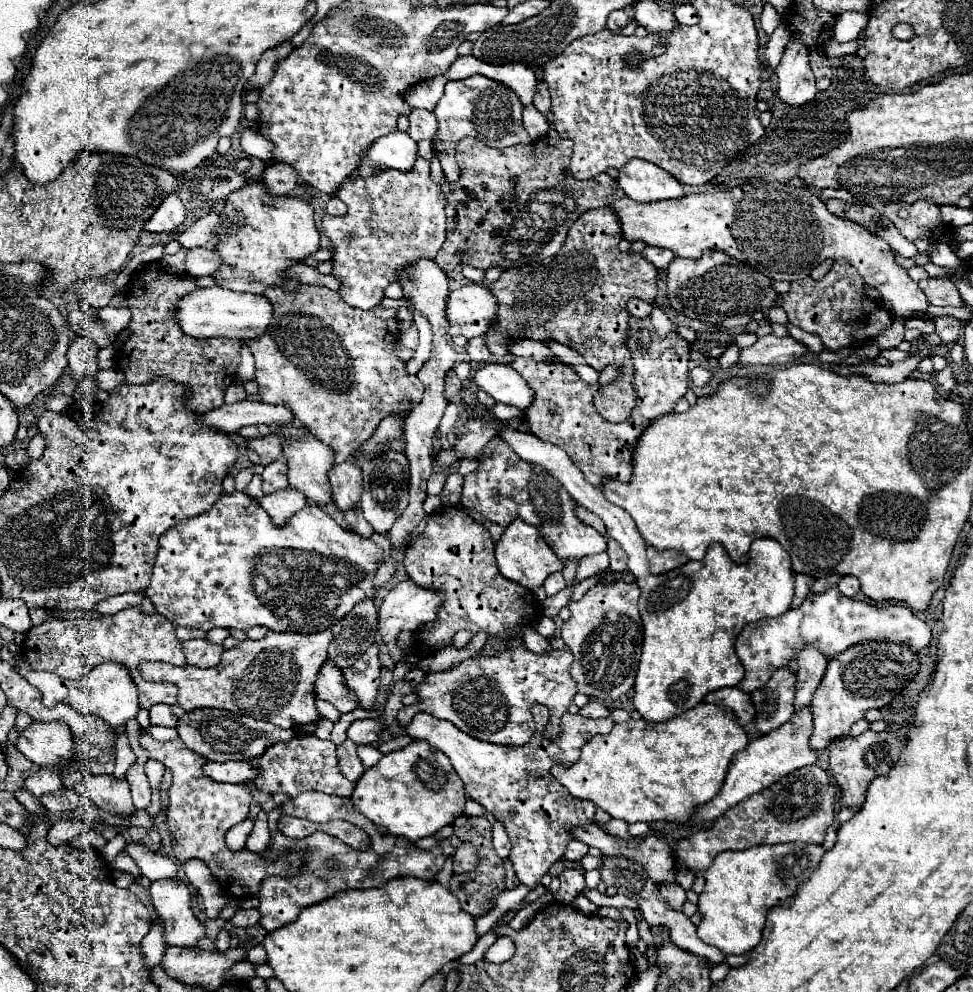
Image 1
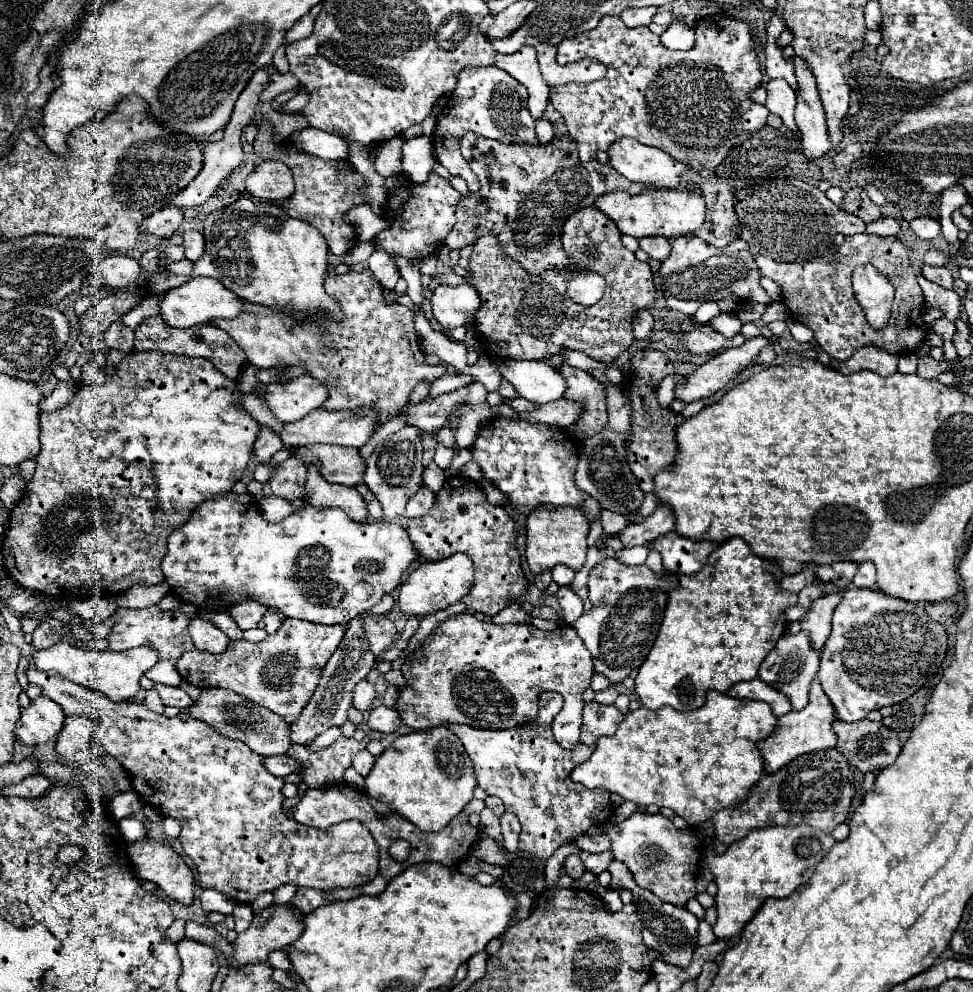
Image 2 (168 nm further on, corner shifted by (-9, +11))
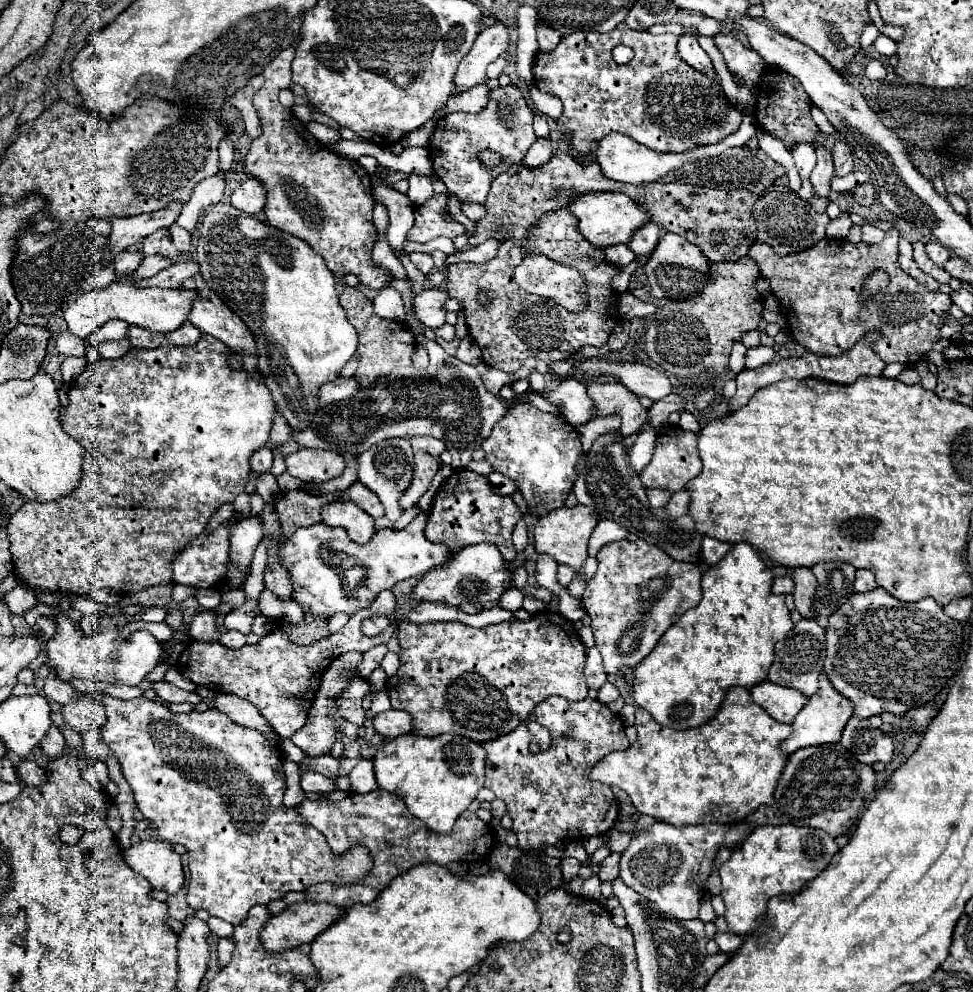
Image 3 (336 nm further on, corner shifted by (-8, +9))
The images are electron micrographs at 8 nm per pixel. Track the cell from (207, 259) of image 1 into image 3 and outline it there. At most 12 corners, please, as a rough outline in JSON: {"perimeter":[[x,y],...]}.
{"perimeter":[[171,225],[171,239],[181,255],[193,247],[191,233],[179,225]]}

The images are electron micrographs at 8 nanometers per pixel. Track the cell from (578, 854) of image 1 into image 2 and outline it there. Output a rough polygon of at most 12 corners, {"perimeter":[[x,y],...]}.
{"perimeter":[[606,833],[594,837],[580,835],[576,845],[588,853],[610,849]]}

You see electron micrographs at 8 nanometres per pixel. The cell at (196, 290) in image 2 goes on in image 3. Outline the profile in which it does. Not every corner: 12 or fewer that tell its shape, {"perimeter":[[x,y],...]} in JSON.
{"perimeter":[[115,281],[75,299],[63,319],[87,339],[109,319],[169,333],[199,291]]}

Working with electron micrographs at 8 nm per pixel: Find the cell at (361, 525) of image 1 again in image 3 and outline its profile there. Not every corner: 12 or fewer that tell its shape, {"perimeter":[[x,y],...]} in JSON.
{"perimeter":[[353,483],[347,497],[371,517],[383,517],[383,505],[363,483]]}

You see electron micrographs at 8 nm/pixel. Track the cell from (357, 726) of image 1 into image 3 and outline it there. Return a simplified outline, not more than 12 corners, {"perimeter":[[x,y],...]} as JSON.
{"perimeter":[[407,711],[375,715],[373,727],[387,739],[411,731]]}

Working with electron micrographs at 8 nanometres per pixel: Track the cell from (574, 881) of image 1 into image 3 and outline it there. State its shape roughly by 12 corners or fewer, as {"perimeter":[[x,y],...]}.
{"perimeter":[[565,857],[561,861],[563,879],[571,881],[579,873],[581,863]]}

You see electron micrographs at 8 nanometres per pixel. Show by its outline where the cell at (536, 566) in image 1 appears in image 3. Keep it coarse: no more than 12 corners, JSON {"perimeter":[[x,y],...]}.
{"perimeter":[[585,505],[553,509],[535,525],[535,551],[569,565],[581,597],[587,541],[597,519]]}

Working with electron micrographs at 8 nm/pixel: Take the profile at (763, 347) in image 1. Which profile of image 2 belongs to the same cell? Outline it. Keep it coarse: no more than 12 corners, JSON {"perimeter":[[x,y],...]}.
{"perimeter":[[748,339],[724,349],[676,385],[674,399],[692,403],[724,389],[772,341]]}

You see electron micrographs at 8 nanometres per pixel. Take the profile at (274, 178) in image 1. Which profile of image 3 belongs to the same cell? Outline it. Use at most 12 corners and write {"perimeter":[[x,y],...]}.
{"perimeter":[[251,177],[231,193],[247,215],[265,207],[267,187]]}

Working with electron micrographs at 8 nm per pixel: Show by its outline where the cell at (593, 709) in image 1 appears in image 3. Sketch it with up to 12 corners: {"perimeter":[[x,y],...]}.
{"perimeter":[[605,683],[599,689],[601,703],[615,701],[619,691],[613,683]]}

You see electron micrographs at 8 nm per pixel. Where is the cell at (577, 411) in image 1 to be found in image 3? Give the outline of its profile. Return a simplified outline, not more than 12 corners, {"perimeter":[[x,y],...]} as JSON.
{"perimeter":[[679,425],[659,429],[645,489],[675,493],[699,475],[697,435]]}

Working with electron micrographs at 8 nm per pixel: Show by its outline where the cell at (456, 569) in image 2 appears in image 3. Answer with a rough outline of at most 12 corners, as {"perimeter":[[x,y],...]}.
{"perimeter":[[497,547],[457,551],[413,587],[415,601],[495,603],[511,573]]}

